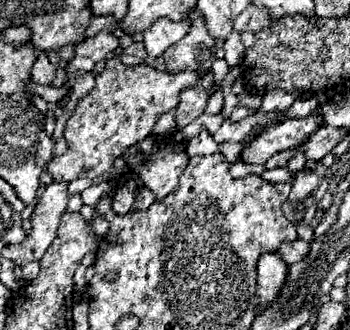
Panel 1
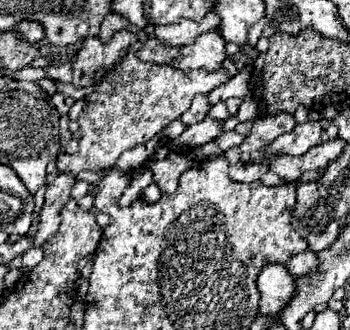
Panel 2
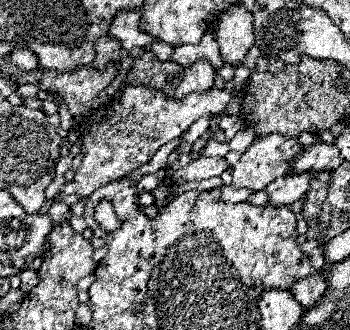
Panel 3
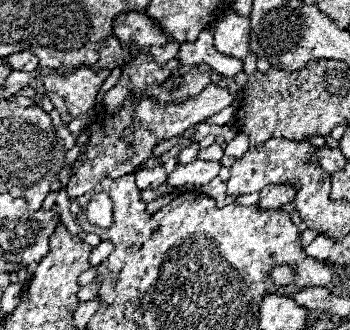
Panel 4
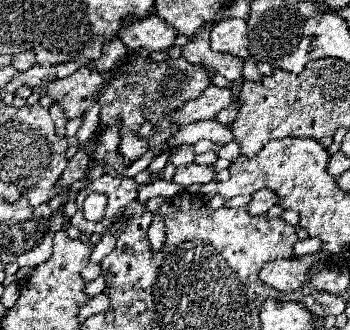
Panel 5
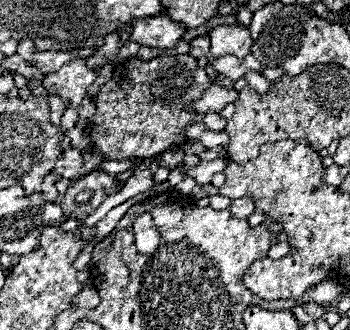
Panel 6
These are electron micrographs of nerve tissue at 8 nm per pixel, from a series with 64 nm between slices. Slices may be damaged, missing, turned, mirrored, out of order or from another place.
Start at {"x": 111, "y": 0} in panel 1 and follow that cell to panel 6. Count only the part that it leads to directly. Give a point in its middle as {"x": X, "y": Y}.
{"x": 160, "y": 32}

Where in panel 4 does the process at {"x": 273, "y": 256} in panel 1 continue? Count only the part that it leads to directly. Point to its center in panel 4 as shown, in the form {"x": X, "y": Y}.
{"x": 281, "y": 318}

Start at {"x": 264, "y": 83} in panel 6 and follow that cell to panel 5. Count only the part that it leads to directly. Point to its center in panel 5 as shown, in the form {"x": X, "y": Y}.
{"x": 251, "y": 73}

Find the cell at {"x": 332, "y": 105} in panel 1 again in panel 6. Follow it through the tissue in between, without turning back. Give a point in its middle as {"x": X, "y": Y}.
{"x": 345, "y": 155}

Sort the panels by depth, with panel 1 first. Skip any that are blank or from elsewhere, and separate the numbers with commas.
1, 2, 3, 4, 5, 6

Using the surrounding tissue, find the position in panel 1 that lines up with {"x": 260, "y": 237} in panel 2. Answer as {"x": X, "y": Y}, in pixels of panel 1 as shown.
{"x": 257, "y": 231}

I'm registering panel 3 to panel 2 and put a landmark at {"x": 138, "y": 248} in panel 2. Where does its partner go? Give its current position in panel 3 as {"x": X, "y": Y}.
{"x": 138, "y": 271}

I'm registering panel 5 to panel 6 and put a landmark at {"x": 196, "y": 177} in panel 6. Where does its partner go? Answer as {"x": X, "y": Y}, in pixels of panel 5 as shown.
{"x": 202, "y": 178}

